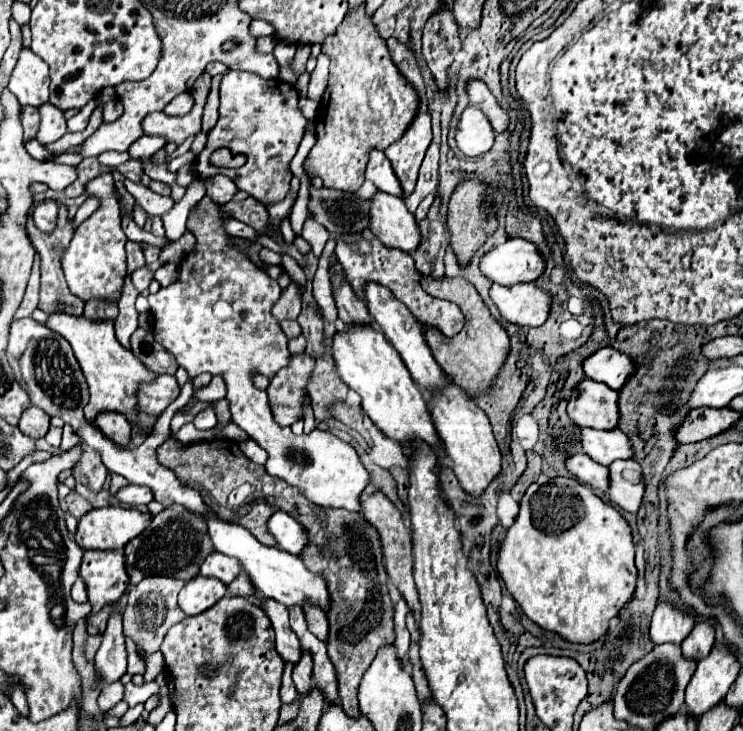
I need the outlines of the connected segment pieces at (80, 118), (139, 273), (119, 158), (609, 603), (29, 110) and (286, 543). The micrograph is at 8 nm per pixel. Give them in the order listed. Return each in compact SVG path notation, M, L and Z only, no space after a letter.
M89 101L85 107L79 109L77 115L73 115L71 119L67 120L67 131L68 132L81 132L87 127L87 121L93 113L93 109L97 107L97 101Z
M141 267L141 269L137 269L137 271L131 275L133 287L135 287L139 293L143 293L143 291L149 287L151 279L153 279L153 273L149 273L147 267Z
M108 151L98 156L100 163L109 167L116 167L120 164L125 163L129 159L130 156L127 152L119 153L115 151Z
M555 477L545 485L531 483L521 499L515 523L501 541L497 571L507 591L531 621L573 643L593 643L607 633L609 619L631 599L637 585L631 527L615 507L601 501L591 487L573 477Z
M23 107L21 121L23 121L23 129L25 129L25 141L31 139L31 137L35 137L35 133L37 133L37 123L39 123L37 109L35 109L35 107Z
M275 511L267 521L267 529L275 537L279 549L283 549L287 553L299 555L307 543L305 529L285 511Z

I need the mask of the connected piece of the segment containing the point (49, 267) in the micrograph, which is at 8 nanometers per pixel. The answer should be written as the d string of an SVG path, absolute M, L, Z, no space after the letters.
M27 223L29 239L33 239L35 251L41 255L41 301L39 307L45 313L53 311L69 311L73 315L83 313L85 301L81 301L77 295L73 295L65 283L63 267L61 267L61 255L69 247L69 241L61 241L61 247L57 243L57 237L53 233L45 233L37 229L35 223Z

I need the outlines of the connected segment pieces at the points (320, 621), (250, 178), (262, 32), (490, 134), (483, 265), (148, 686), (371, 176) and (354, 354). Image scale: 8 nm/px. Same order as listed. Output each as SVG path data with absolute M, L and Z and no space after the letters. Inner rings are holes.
M305 603L303 605L303 613L305 613L305 619L307 619L307 627L309 631L319 637L319 639L327 639L327 631L329 631L329 625L327 625L327 617L325 617L325 611L313 603Z
M227 71L223 75L219 93L221 93L219 121L209 131L207 147L197 157L199 177L221 173L233 179L233 183L239 189L257 197L265 205L283 201L291 189L289 161L293 159L301 143L305 123L307 123L307 119L301 115L297 107L299 95L295 87L276 79L265 81L257 73L249 73L249 71ZM221 147L227 147L233 153L245 153L247 163L237 169L215 167L211 163L211 153Z
M251 21L251 25L249 25L249 35L251 35L253 39L265 37L265 35L273 35L273 27L269 27L269 23L265 23L265 21Z
M469 105L457 123L455 141L467 157L479 157L493 147L495 131L483 113Z
M507 239L479 261L479 271L499 285L531 283L543 273L543 269L545 261L541 253L525 239Z
M155 681L145 683L145 685L127 683L127 685L125 685L123 701L127 701L129 707L135 707L135 705L139 705L139 703L145 703L151 695L157 695L157 693L159 693L159 685L157 685Z
M379 149L369 151L369 163L365 169L365 179L373 181L379 191L403 197L403 189L401 189L401 183L395 175L393 167L391 167L391 161Z
M371 323L345 325L345 329L333 337L333 359L343 383L361 395L363 411L387 437L399 441L405 449L411 447L413 441L425 441L431 447L439 445L421 389L415 387L403 359L381 331Z

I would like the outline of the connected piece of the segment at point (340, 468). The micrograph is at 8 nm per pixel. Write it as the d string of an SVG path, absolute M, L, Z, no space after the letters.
M203 197L199 203L197 213L189 215L187 229L195 233L197 245L179 265L179 279L169 287L151 293L149 305L153 313L153 335L155 339L177 359L181 367L187 369L189 377L197 377L199 373L209 371L211 375L223 375L227 383L227 399L231 403L231 419L237 423L251 439L255 439L267 453L265 469L269 475L287 481L289 485L297 487L309 501L323 505L323 507L345 507L347 511L361 511L359 495L365 489L369 475L359 461L359 455L349 443L343 443L329 431L313 429L309 435L295 435L291 427L281 427L269 409L265 391L259 391L253 381L251 373L259 371L272 380L277 372L286 367L291 361L291 353L287 349L287 337L281 331L279 323L271 315L271 307L277 303L281 287L275 279L271 279L265 271L257 271L257 267L235 247L229 245L229 235L223 229L221 213L217 205Z

